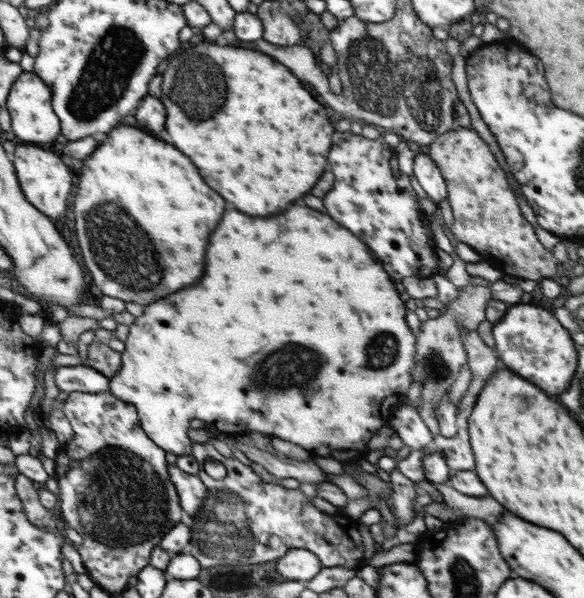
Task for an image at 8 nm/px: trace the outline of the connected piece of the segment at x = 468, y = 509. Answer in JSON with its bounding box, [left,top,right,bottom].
[430,483,505,521]

